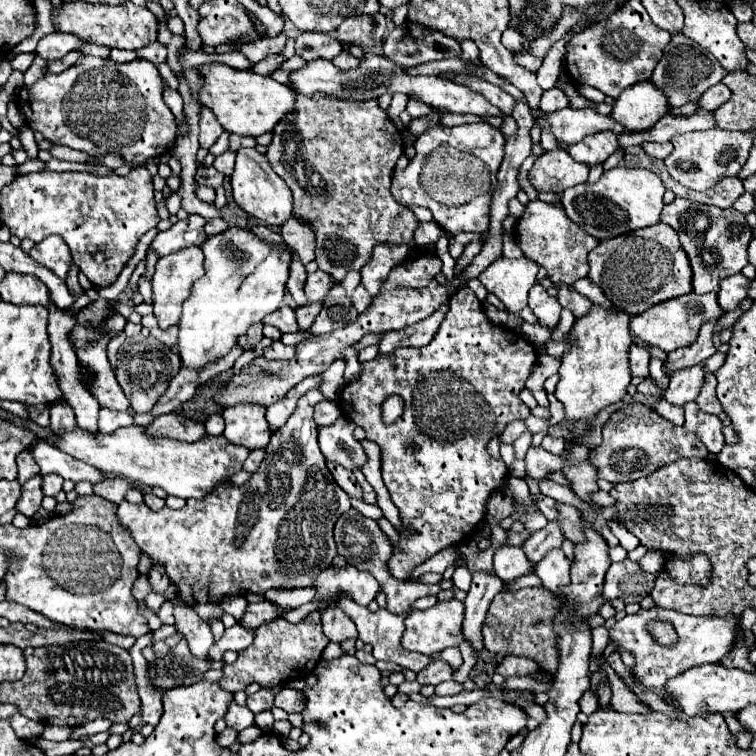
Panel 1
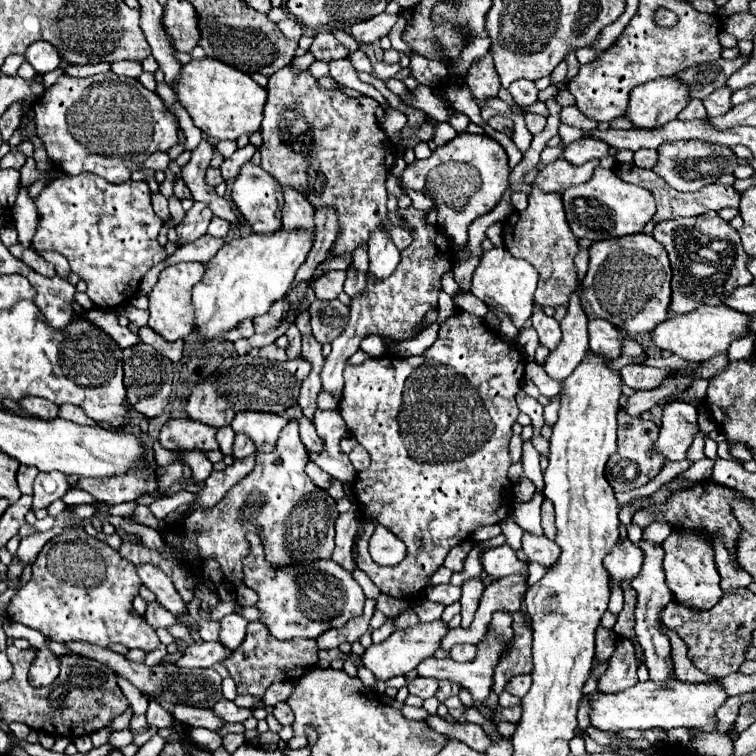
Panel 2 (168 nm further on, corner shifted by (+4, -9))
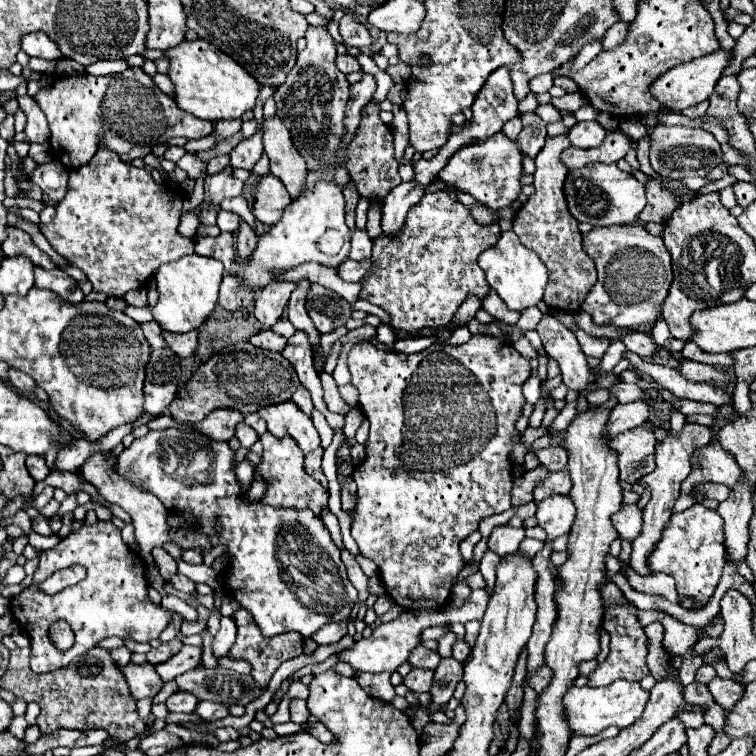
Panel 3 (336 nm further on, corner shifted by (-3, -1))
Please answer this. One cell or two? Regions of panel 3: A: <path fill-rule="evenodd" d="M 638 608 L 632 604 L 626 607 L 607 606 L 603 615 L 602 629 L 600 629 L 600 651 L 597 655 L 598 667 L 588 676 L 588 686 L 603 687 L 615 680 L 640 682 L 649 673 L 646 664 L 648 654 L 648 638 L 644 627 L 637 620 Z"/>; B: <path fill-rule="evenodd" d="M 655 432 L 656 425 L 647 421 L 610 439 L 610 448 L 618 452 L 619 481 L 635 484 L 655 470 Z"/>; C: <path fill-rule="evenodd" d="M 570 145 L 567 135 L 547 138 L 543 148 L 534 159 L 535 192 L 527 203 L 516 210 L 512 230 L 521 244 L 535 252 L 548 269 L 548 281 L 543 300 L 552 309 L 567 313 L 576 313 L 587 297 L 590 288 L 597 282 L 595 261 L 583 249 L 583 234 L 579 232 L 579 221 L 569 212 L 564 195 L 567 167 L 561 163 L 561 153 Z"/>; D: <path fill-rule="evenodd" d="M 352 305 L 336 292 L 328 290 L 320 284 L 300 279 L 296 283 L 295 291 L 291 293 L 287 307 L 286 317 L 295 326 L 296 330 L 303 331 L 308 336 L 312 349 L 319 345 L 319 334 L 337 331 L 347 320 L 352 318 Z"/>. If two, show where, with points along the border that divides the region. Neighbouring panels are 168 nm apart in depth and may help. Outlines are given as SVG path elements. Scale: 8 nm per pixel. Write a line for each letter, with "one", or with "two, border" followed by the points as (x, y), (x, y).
A: two, border (603, 628), (610, 638), (608, 644), (610, 649), (604, 660), (599, 664)
B: one
C: one
D: two, border (312, 283), (309, 286), (304, 305), (307, 315), (319, 333)

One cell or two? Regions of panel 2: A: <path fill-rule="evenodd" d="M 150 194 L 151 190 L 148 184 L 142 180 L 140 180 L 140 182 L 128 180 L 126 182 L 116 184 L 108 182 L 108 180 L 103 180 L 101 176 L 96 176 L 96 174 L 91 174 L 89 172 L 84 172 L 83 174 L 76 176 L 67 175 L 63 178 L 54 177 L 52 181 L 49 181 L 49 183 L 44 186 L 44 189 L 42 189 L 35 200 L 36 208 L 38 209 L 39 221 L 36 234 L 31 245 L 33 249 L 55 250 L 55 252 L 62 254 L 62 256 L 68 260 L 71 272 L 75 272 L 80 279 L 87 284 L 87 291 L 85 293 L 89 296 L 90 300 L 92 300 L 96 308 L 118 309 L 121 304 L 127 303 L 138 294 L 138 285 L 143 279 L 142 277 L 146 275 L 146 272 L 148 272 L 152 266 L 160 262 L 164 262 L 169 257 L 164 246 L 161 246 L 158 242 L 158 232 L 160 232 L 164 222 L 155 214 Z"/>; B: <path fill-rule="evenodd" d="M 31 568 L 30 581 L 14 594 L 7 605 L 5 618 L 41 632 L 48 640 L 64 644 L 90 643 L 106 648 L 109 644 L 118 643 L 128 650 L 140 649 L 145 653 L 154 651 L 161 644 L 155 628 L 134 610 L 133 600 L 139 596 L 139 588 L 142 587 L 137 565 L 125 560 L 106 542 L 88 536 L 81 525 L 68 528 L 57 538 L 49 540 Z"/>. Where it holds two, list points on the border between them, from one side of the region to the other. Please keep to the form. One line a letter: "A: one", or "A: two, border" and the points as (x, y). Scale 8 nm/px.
A: one
B: one

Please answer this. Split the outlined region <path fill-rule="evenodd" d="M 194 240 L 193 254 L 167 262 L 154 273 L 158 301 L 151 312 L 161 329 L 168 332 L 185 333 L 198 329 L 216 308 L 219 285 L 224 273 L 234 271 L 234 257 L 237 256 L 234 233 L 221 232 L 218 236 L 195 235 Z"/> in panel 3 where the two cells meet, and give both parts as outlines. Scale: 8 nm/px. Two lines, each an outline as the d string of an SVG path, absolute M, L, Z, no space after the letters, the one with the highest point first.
M221 232L218 236L195 235L194 240L194 253L220 260L226 273L234 271L234 257L237 256L234 233Z
M196 253L159 266L154 273L158 301L151 312L161 329L173 333L192 332L198 329L216 308L219 285L223 281L224 273L220 260L199 256Z

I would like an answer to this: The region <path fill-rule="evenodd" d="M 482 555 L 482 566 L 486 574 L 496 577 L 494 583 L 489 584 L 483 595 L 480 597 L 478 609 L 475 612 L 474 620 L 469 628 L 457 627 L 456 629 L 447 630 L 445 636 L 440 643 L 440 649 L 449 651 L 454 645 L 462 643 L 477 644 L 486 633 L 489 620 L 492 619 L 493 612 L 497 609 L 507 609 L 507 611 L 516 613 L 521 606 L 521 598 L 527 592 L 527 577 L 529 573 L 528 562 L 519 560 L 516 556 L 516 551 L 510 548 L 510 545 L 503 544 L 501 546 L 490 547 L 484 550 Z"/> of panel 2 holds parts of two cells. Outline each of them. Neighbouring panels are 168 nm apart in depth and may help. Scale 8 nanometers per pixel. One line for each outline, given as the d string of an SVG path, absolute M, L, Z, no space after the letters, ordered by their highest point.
M504 543L501 546L490 547L488 550L484 550L481 555L483 570L496 579L512 575L526 577L529 575L528 562L519 560L516 551L512 550L510 545Z
M512 575L495 580L485 589L480 597L478 609L469 628L457 627L447 630L440 643L440 649L449 651L454 645L462 643L477 644L486 633L489 620L497 609L507 609L516 613L521 606L521 598L527 592L527 577Z

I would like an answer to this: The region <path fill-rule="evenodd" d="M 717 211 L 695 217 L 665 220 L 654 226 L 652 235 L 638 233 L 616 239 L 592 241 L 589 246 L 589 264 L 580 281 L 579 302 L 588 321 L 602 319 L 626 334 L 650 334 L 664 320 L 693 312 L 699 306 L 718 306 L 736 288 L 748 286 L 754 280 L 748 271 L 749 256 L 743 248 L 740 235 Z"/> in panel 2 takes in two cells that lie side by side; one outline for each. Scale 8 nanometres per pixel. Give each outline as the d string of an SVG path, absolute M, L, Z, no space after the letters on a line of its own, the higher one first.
M717 211L665 220L654 226L651 236L664 246L672 270L669 317L688 314L699 306L718 306L736 288L753 284L754 276L748 271L749 256L740 235L730 226Z
M638 233L616 239L592 241L589 246L588 269L578 289L579 302L588 321L606 320L631 337L649 335L658 324L669 318L667 308L672 295L671 280L672 270L668 253L654 236Z

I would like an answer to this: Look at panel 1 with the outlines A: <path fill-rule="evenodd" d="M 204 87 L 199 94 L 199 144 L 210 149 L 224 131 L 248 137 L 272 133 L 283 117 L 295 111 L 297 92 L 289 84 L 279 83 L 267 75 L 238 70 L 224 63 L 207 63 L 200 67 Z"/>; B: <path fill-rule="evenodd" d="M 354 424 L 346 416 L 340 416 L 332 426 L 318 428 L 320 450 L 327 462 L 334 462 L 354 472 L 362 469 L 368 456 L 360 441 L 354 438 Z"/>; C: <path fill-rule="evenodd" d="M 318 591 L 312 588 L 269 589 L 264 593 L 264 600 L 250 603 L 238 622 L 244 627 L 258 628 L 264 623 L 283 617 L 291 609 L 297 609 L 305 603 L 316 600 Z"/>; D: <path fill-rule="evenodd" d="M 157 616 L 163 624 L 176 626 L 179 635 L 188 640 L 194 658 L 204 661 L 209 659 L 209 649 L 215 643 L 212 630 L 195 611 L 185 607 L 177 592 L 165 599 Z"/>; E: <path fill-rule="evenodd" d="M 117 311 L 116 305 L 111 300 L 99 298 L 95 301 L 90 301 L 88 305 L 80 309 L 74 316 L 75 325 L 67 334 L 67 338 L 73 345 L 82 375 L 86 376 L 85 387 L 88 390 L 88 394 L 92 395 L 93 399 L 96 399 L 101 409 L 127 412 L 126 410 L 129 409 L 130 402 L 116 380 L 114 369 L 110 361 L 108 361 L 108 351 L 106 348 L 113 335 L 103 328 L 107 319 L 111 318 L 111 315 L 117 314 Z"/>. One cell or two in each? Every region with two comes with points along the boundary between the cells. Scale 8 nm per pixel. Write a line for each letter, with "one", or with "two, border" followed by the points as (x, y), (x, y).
A: two, border (201, 106), (205, 105), (225, 130)
B: one
C: two, border (264, 598), (278, 603), (291, 608)
D: two, border (168, 600), (173, 605), (175, 624)
E: one

